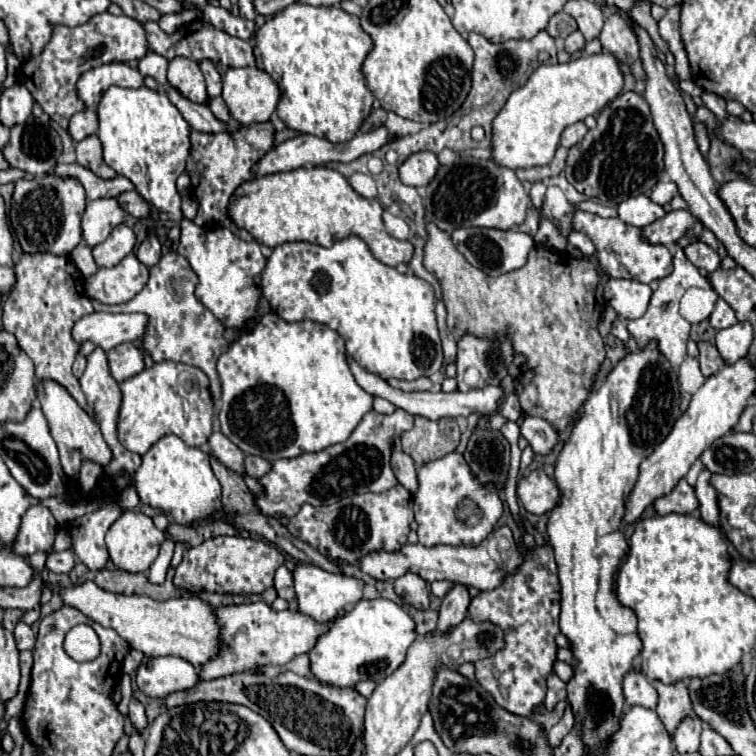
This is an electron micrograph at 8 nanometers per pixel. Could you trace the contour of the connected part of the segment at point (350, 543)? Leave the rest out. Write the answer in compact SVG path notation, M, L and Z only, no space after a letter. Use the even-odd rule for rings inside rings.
M397 484L383 494L365 492L361 496L347 496L331 506L303 504L301 510L289 518L289 532L297 536L297 540L315 546L331 560L357 564L357 560L369 552L397 552L401 546L405 546L411 522L413 496L401 484Z

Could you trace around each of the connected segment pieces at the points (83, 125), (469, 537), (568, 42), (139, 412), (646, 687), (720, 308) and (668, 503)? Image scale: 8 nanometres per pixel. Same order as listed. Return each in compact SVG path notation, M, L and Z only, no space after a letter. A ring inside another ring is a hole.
M81 110L69 122L69 134L75 142L79 142L95 132L97 132L97 112L95 110Z
M451 452L439 460L433 460L417 470L419 476L419 490L415 492L415 522L419 524L417 534L419 542L423 546L477 546L481 540L485 540L491 530L495 528L497 520L503 516L503 500L497 492L497 486L491 484L477 484L477 478L473 476L467 460L459 452ZM463 498L471 498L481 508L481 518L475 526L461 522L455 516L457 504Z
M577 30L577 32L571 32L571 34L565 38L565 50L567 50L569 54L581 50L583 46L585 46L585 38L583 38L583 34L581 34L579 30Z
M155 362L151 368L145 368L143 372L127 378L121 382L123 392L123 404L119 412L119 440L121 444L135 452L145 454L159 438L167 434L179 436L187 446L203 446L211 432L213 432L213 398L209 388L195 388L191 386L191 392L187 392L189 384L209 382L207 376L189 364L177 364L177 362Z
M629 672L623 680L623 694L629 706L643 706L655 710L657 706L657 690L643 676L643 672Z
M723 298L717 300L715 310L713 310L713 314L709 316L709 320L711 320L711 326L713 326L715 330L721 330L721 328L727 328L727 326L737 324L737 318L735 318L733 308L731 308Z
M681 480L669 494L657 498L653 502L653 508L657 514L691 514L693 510L699 508L697 498L695 498L695 490L687 484L687 480Z

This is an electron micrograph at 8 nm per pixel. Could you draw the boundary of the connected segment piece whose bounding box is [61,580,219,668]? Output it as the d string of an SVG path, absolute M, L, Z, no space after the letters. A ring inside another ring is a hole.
M87 580L77 586L61 588L61 600L65 606L77 608L93 622L99 622L105 628L113 628L133 650L139 650L149 658L171 654L191 662L195 668L201 668L209 658L217 654L219 624L213 606L205 604L197 596L157 602L149 596L139 594L113 594Z

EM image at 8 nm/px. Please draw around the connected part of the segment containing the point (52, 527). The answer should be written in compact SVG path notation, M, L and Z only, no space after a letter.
M35 504L23 514L11 550L19 556L31 556L39 550L49 552L53 548L55 534L57 534L57 522L53 514L49 512L47 506Z

